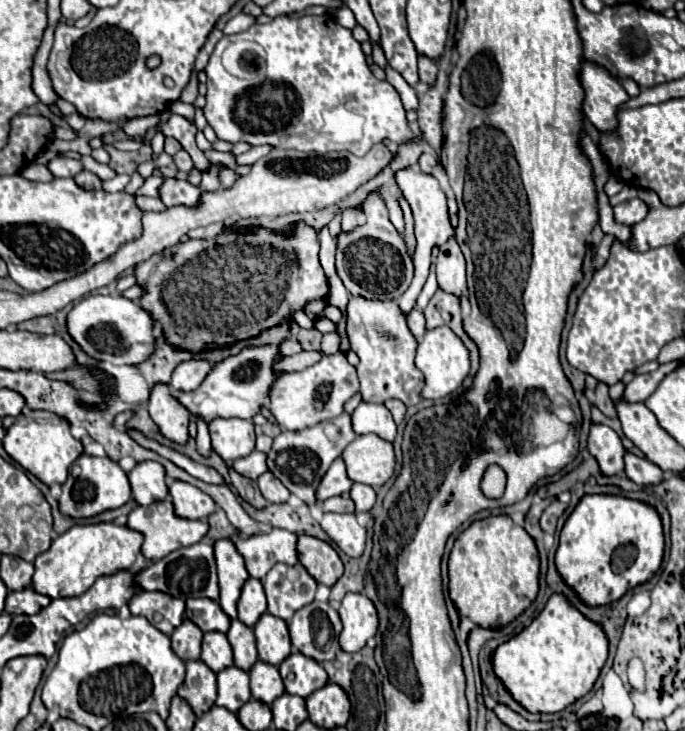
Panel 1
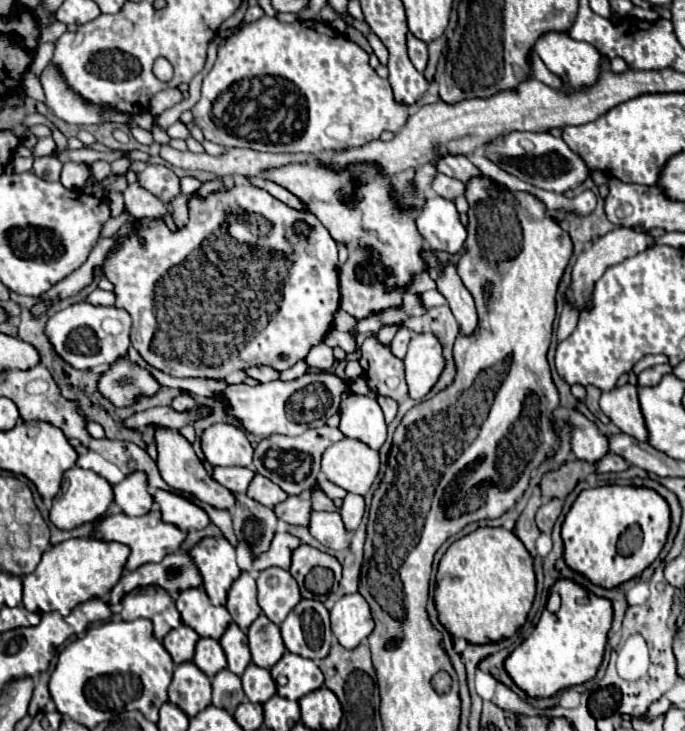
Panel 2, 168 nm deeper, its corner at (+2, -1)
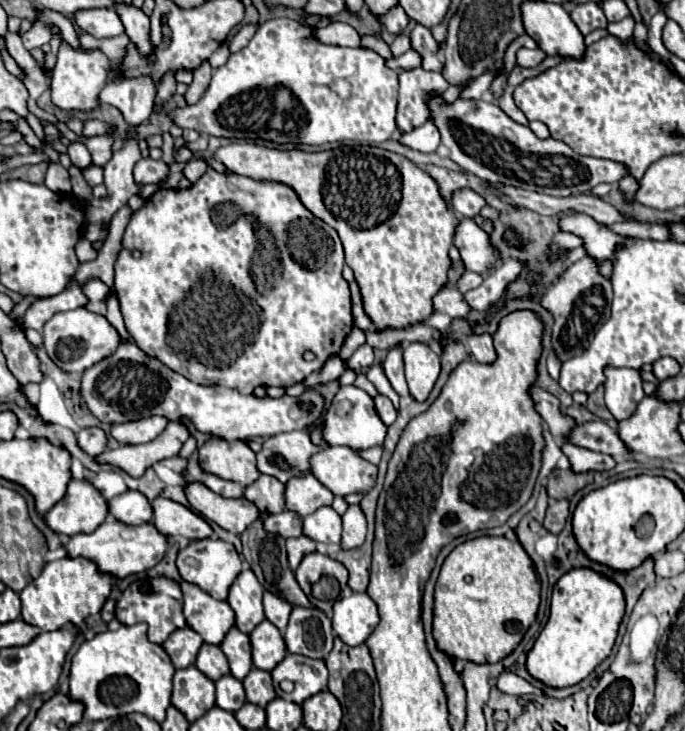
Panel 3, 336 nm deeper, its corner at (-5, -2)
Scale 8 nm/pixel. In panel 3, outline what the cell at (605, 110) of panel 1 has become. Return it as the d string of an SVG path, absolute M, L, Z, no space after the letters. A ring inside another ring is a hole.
M527 1L527 5L523 5L523 21L525 21L527 35L539 45L539 49L543 49L547 53L547 57L559 55L559 57L567 57L567 59L583 59L587 45L583 41L583 35L579 33L579 29L575 29L575 23L571 21L571 17L563 5L545 3L545 1Z

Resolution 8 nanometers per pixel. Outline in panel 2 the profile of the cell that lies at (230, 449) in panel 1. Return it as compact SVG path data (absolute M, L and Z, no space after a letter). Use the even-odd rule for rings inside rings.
M214 424L202 434L202 452L212 466L252 464L252 446L242 428L234 424Z

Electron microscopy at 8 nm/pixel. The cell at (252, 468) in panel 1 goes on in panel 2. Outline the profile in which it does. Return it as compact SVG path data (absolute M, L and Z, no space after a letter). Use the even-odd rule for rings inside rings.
M214 468L212 478L234 494L244 494L254 472L250 468Z

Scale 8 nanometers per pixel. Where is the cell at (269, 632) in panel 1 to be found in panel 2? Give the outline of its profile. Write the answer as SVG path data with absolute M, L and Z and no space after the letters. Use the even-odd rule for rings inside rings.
M260 614L248 628L248 648L252 662L260 668L272 668L286 652L284 642L280 640L280 628L264 614Z

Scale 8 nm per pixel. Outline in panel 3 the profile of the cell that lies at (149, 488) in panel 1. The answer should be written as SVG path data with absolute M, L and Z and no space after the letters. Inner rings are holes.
M131 489L109 501L109 513L127 525L141 525L153 519L153 507L147 497Z

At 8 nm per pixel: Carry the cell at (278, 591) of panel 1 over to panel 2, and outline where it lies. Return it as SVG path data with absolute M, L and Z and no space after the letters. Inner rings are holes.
M282 568L262 570L258 576L258 604L268 620L282 624L288 612L302 600L296 580Z

